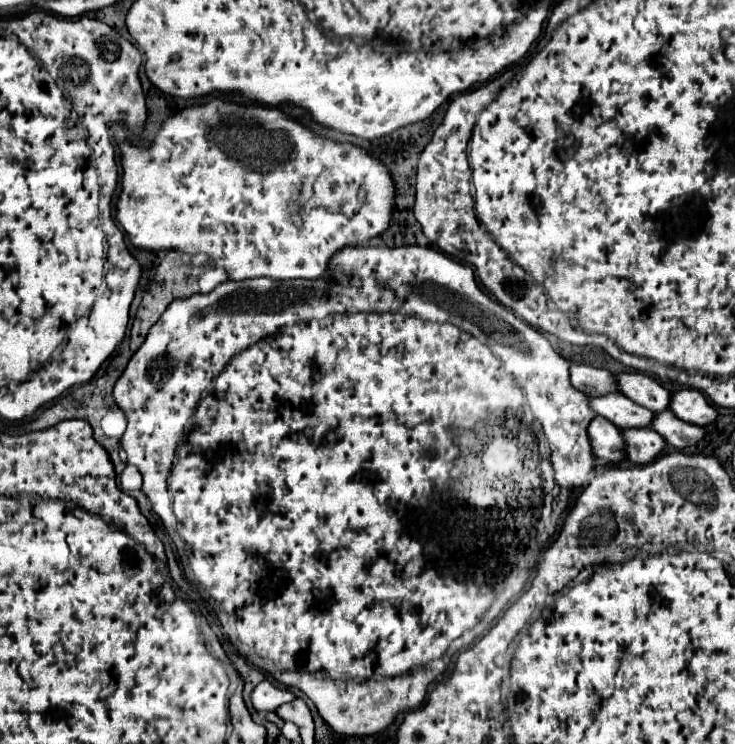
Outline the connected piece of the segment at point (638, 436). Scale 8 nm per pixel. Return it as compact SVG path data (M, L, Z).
M626 429L622 431L628 443L628 461L636 465L652 463L666 449L666 439L658 435L654 429Z

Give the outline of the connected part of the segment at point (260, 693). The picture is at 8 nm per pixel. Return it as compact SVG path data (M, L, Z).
M264 679L256 689L252 691L252 705L258 713L270 713L276 711L280 705L290 703L294 699L294 693L288 689L282 689L274 685L272 681Z

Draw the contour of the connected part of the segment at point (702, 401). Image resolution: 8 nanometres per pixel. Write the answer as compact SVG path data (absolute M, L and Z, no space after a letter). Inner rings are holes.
M682 389L672 393L670 411L674 411L678 419L700 427L708 427L718 419L718 411L696 389Z

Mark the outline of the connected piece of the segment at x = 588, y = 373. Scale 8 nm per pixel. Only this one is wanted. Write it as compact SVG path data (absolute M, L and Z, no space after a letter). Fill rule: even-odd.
M572 363L570 381L576 389L582 389L588 397L600 397L618 391L618 381L610 371L594 369L590 365Z

